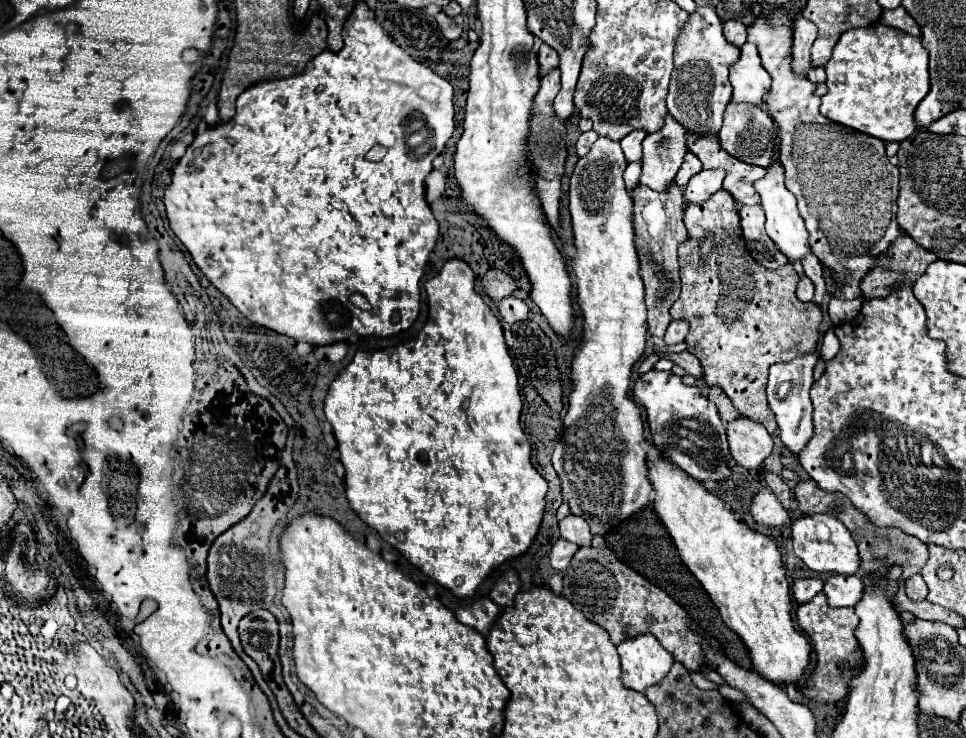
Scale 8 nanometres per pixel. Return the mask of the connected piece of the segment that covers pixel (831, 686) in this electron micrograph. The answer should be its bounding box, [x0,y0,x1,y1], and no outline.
[796,592,862,702]

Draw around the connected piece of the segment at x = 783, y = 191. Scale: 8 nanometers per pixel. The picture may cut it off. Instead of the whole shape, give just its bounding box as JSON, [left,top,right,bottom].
[754,160,810,262]

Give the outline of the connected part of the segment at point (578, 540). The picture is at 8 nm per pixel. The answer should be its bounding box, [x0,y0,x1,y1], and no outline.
[560,514,592,546]

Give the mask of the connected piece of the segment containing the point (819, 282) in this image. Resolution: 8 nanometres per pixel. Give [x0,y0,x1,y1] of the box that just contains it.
[802,254,826,304]

